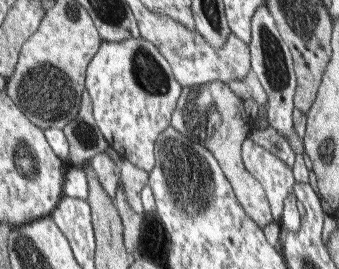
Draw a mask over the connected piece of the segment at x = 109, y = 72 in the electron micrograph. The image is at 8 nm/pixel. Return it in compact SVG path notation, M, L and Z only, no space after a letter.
M132 38L120 42L103 42L92 57L85 76L85 89L93 103L93 116L98 129L111 149L136 167L150 172L155 166L158 137L171 126L171 117L182 95L168 61L150 41Z

